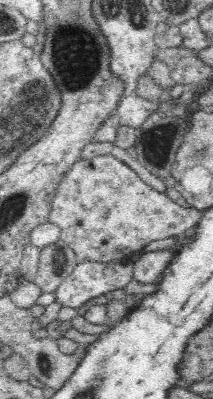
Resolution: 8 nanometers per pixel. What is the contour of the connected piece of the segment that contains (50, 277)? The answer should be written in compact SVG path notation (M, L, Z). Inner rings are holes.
M66 243L40 249L39 268L34 283L41 292L55 293L75 266L79 264L76 254Z

